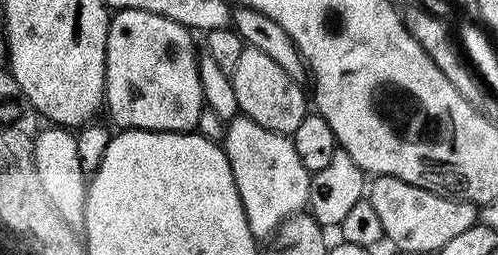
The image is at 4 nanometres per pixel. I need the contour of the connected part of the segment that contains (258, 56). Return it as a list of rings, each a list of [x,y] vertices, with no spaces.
[[[246,46],[233,71],[233,85],[235,86],[235,102],[239,112],[259,126],[272,132],[292,134],[295,126],[303,122],[307,115],[307,92],[297,85],[298,81],[273,61],[263,50],[255,50]]]

